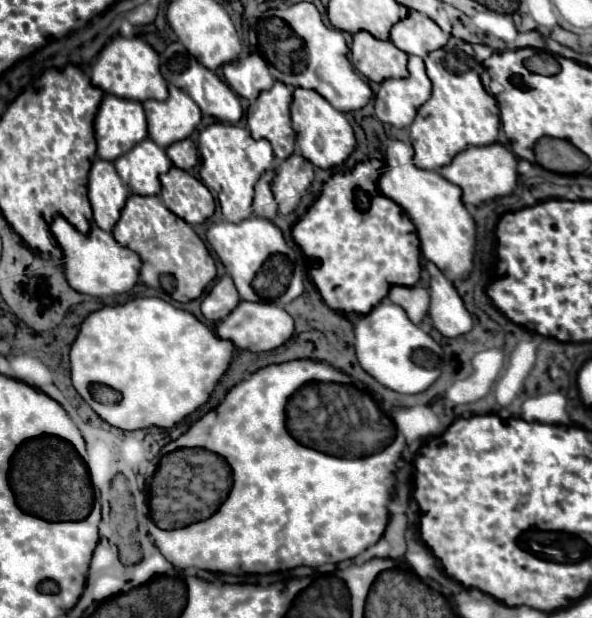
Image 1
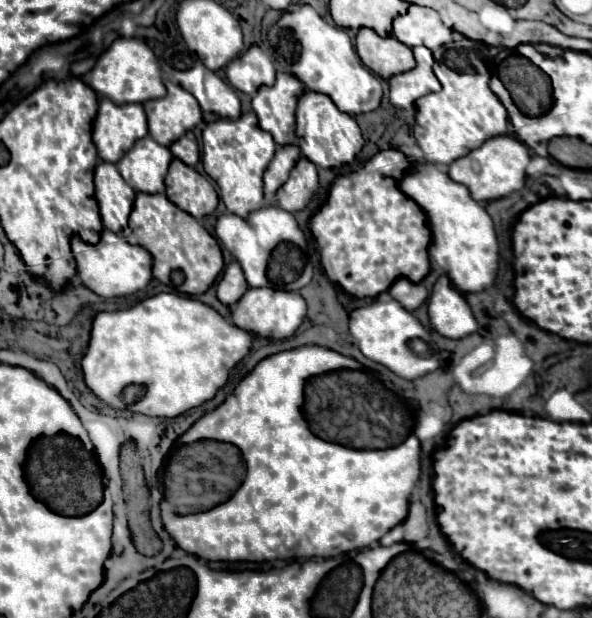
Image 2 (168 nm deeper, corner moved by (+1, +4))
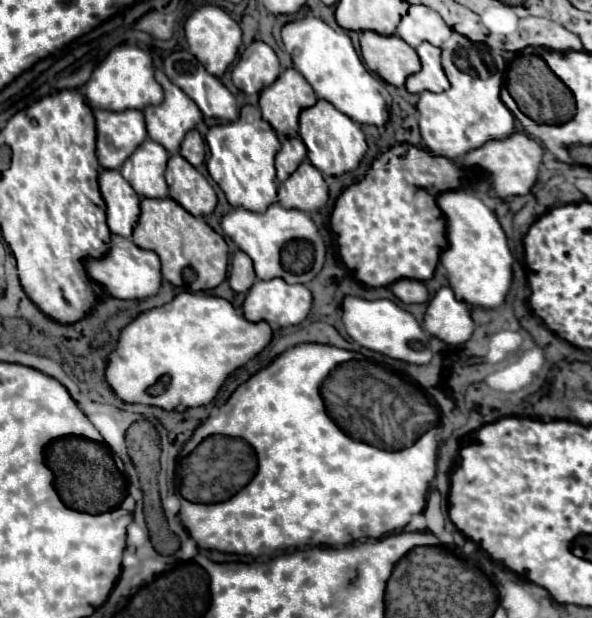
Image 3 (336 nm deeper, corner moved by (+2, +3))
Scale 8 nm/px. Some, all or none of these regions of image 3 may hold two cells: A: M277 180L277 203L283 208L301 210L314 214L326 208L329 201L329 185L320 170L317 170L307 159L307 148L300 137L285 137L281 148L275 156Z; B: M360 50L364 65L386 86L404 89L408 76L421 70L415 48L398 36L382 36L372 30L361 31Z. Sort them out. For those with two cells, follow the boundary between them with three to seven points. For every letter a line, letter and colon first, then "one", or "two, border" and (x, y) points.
A: two, border (306, 159), (292, 172), (277, 185)
B: one

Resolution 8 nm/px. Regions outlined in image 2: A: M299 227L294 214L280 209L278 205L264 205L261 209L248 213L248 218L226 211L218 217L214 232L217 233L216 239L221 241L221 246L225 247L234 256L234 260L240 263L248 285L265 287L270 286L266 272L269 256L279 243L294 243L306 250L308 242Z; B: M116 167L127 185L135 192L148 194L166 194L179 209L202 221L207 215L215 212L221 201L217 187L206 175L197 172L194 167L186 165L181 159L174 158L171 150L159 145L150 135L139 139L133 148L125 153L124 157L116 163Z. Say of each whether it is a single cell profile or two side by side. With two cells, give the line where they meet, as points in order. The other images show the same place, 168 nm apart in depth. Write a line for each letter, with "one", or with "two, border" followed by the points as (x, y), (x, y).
A: one
B: two, border (173, 157), (168, 164), (163, 180), (166, 193)

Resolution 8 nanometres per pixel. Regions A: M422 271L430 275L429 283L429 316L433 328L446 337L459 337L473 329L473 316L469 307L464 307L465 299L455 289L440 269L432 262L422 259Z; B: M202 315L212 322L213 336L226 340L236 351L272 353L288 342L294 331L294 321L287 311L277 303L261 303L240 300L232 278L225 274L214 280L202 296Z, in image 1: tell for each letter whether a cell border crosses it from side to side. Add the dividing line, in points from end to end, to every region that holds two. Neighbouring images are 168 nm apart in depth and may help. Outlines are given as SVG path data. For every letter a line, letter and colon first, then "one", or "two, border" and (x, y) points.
A: one
B: two, border (240, 300), (224, 318), (214, 325)

